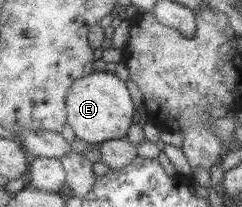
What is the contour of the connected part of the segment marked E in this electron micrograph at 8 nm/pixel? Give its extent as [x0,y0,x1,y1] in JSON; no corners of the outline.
[66,71,136,144]

